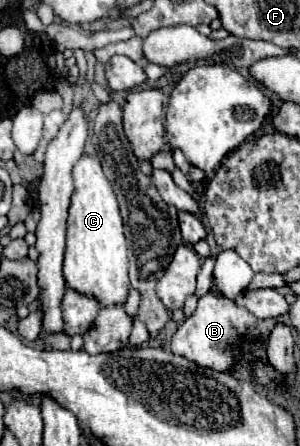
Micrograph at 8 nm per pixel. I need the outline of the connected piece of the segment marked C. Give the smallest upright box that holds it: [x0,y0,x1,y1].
[63,155,129,305]

